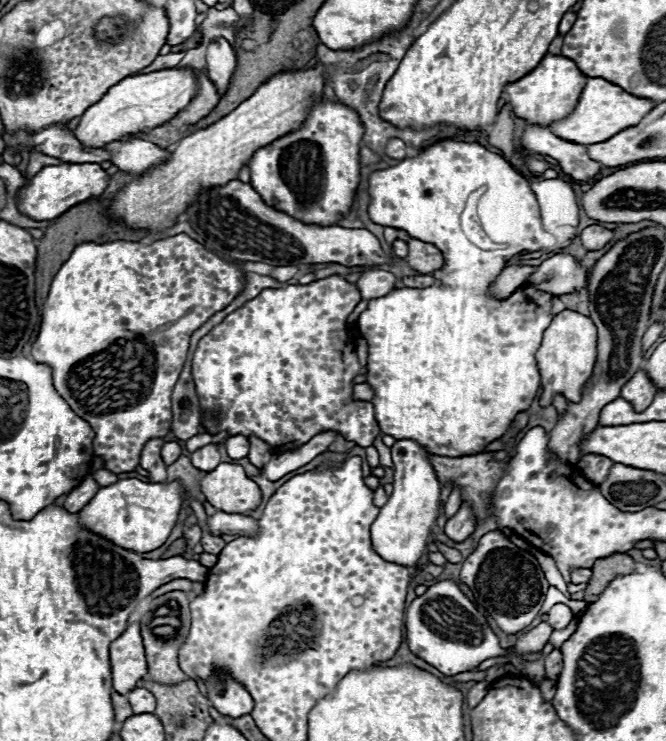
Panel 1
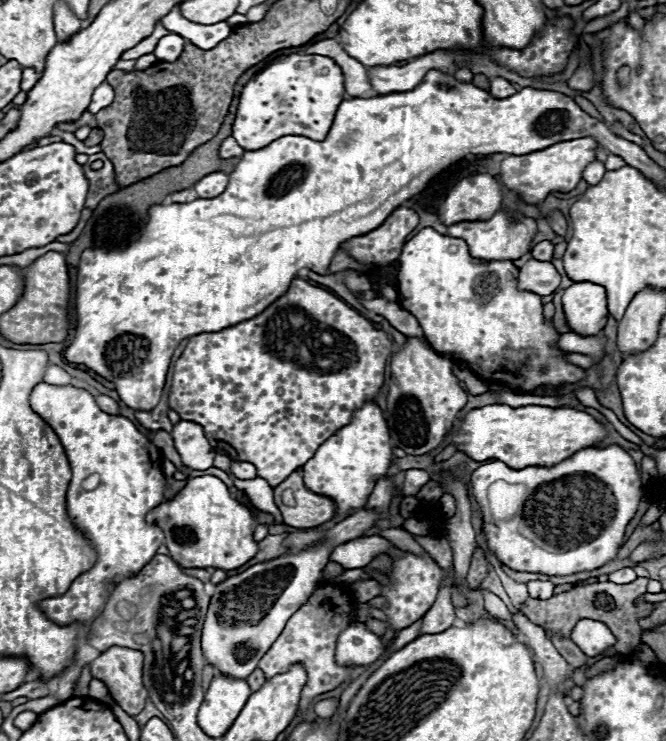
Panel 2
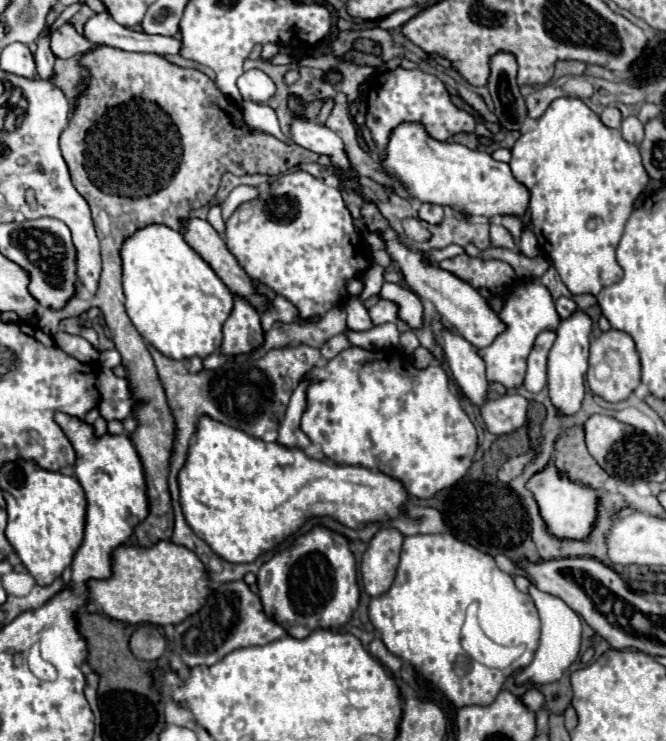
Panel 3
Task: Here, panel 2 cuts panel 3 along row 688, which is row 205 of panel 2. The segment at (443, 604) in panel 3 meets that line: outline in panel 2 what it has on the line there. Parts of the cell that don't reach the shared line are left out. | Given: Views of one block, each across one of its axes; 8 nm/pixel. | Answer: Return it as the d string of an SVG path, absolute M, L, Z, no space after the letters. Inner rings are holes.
M476 174L460 180L438 208L440 220L450 226L460 218L492 218L502 206L502 188L490 174Z

